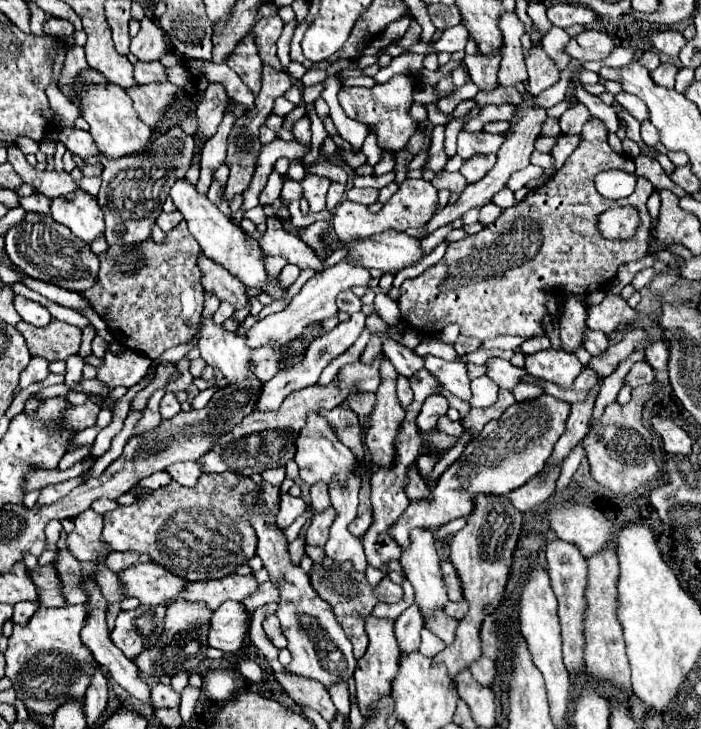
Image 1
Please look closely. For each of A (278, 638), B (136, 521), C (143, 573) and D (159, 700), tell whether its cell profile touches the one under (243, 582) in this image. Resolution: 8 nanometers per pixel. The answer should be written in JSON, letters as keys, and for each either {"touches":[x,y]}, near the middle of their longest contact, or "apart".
{"A":"apart","B":{"touches":[212,579]},"C":{"touches":[183,591]},"D":"apart"}

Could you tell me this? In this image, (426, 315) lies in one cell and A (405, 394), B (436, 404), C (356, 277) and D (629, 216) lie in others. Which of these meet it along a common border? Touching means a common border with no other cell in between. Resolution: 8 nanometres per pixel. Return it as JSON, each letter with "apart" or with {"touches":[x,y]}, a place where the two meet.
{"A":"apart","B":"apart","C":"apart","D":{"touches":[618,205]}}

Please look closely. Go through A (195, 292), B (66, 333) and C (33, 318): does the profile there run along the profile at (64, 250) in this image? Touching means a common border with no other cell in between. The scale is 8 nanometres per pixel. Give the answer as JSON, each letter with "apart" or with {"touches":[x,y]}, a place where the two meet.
{"A":{"touches":[98,276]},"B":"apart","C":"apart"}

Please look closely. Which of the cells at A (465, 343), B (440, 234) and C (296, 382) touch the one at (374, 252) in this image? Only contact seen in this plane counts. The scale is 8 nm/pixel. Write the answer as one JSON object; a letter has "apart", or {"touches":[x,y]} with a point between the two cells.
{"A":"apart","B":{"touches":[423,245]},"C":"apart"}

